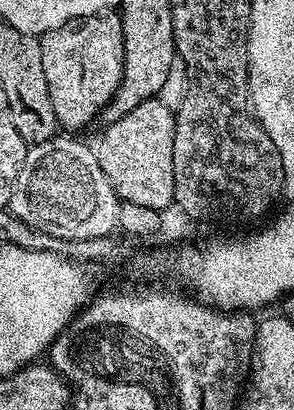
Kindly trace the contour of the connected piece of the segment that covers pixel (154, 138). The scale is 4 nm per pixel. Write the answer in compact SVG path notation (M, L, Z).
M159 98L139 102L131 114L123 114L115 123L104 127L105 133L95 143L95 151L99 167L103 174L107 174L107 182L115 190L120 201L135 202L139 206L151 206L158 210L165 210L173 204L175 190L175 112L174 109Z

